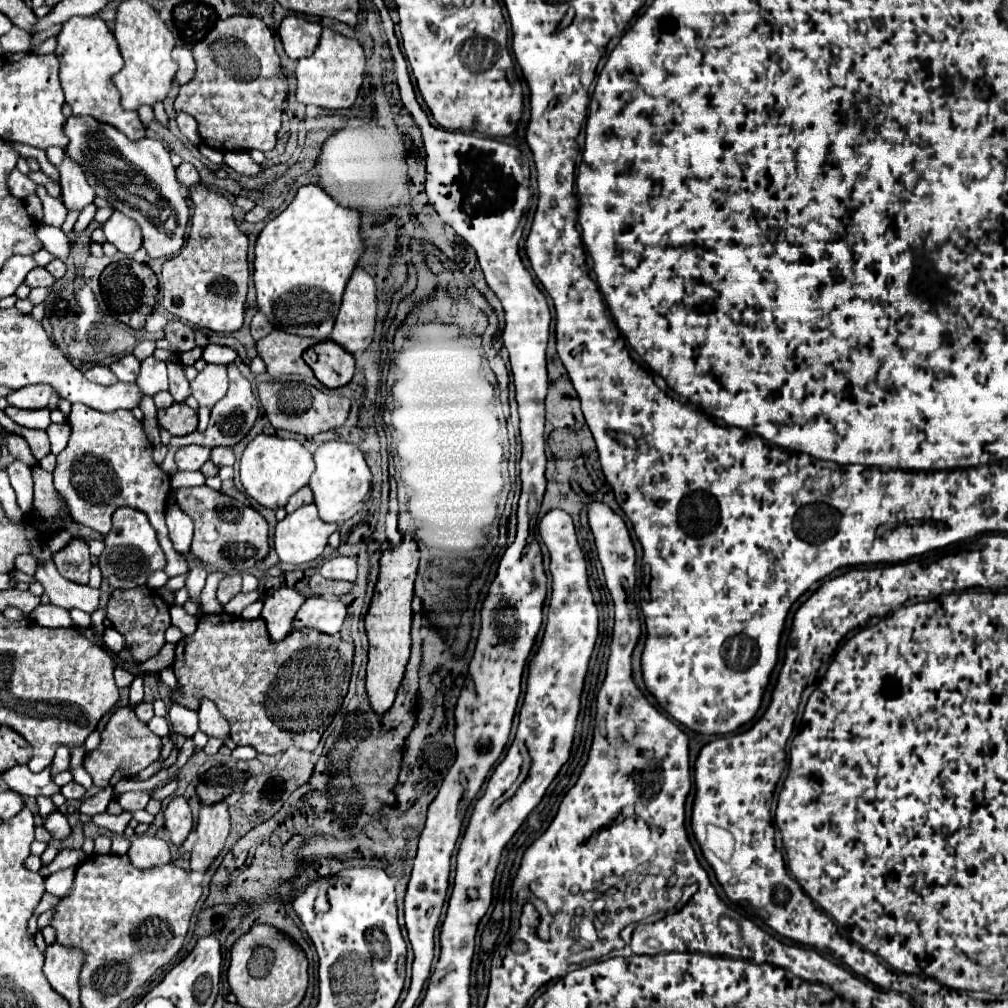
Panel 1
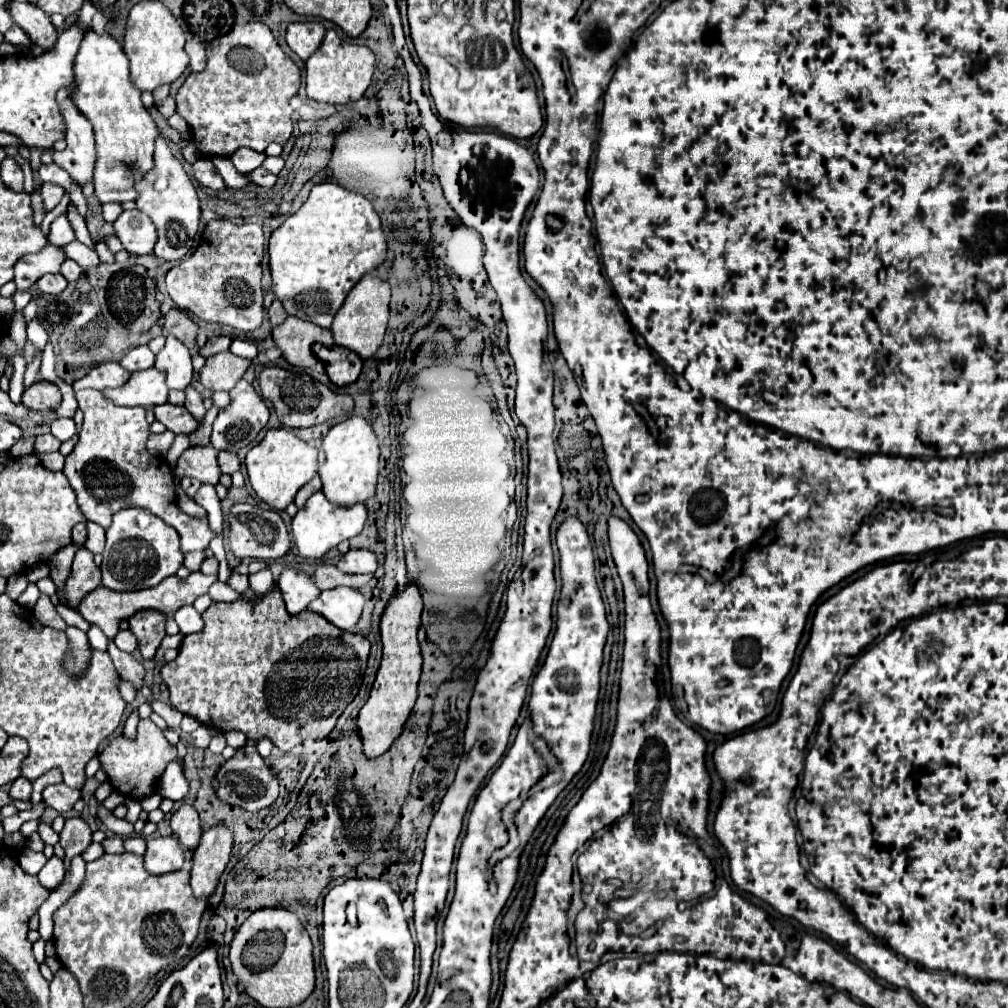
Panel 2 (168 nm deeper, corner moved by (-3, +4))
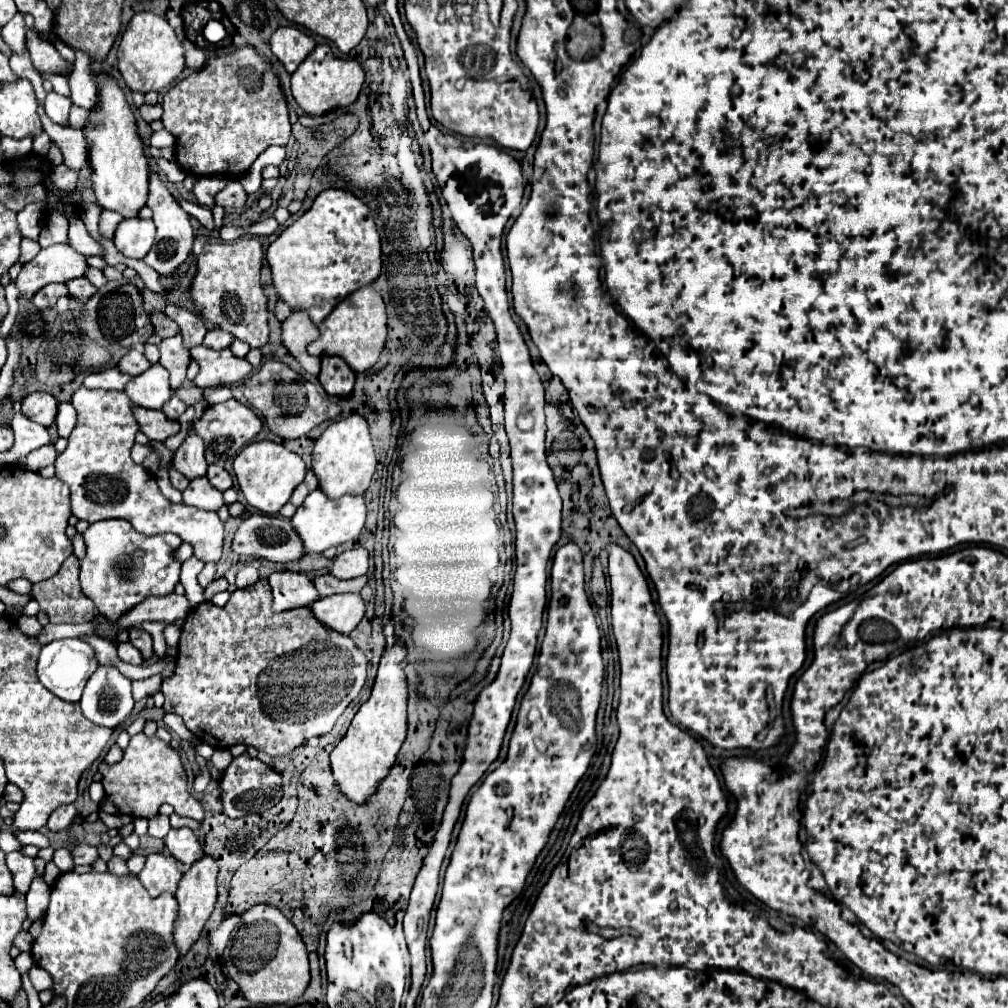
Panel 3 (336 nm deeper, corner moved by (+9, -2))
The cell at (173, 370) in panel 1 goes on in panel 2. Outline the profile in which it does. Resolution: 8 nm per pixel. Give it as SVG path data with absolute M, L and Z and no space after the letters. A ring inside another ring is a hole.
M192 386L184 388L184 394L186 394L184 406L188 408L188 412L190 412L194 418L198 418L198 422L202 422L202 418L204 418L204 414L206 414L206 408L202 406L202 396L200 396Z

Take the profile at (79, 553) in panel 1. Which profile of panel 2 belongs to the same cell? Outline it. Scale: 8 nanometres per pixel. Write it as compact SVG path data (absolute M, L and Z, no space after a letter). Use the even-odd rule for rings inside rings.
M80 548L72 562L72 572L66 580L66 600L72 608L78 606L84 594L100 586L100 568L92 560L92 552Z

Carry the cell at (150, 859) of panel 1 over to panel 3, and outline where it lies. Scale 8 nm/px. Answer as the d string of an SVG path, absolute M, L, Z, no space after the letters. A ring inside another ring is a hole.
M150 854L146 860L144 870L138 874L142 886L156 898L162 892L174 894L178 888L178 882L182 878L182 872L178 870L172 856L164 854Z

